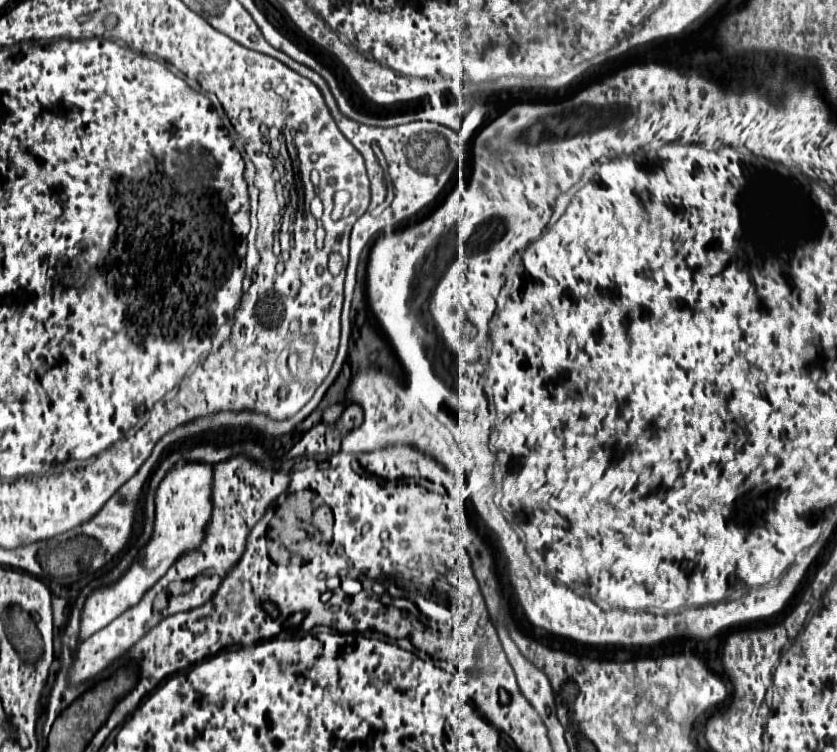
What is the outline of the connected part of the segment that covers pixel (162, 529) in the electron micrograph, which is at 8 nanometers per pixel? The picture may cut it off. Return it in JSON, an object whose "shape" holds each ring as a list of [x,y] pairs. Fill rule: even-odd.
{"shape":[[[180,462],[168,472],[168,476],[162,480],[156,492],[156,524],[150,542],[140,552],[138,560],[130,566],[130,570],[116,584],[94,590],[90,594],[82,610],[82,628],[80,628],[82,640],[98,632],[100,628],[108,626],[114,618],[118,618],[118,614],[134,606],[142,598],[142,594],[150,590],[150,586],[154,586],[166,574],[174,558],[178,558],[186,550],[194,550],[202,542],[204,528],[206,522],[210,520],[210,510],[212,510],[210,474],[212,474],[212,466],[194,464],[194,462]]]}

